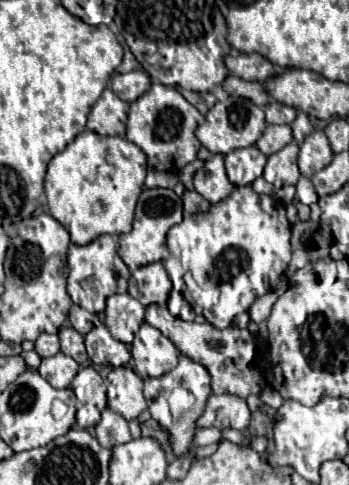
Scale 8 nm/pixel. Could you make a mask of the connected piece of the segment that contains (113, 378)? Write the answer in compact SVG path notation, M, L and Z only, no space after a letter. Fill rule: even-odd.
M128 367L112 369L108 375L108 407L124 419L136 419L148 405L142 395L142 377Z

